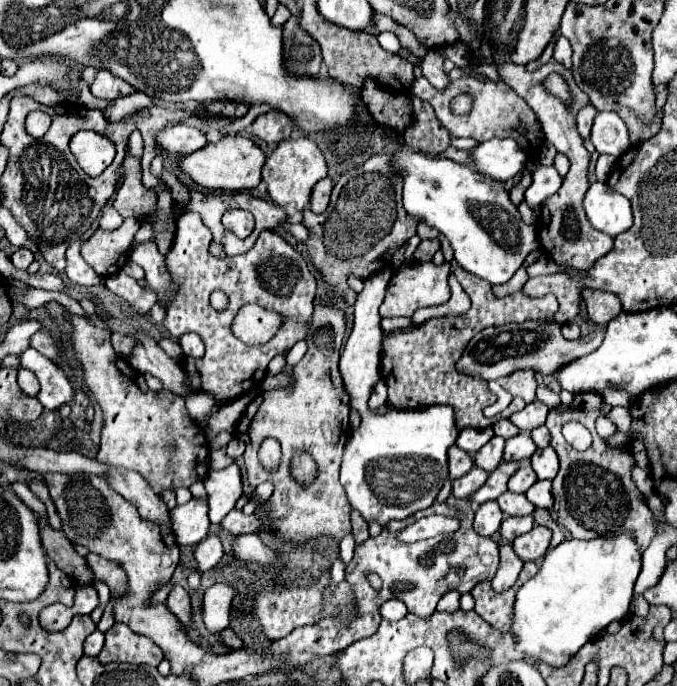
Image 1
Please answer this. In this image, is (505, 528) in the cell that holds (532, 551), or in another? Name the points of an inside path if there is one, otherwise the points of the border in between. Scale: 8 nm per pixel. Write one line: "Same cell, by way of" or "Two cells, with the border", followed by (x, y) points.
Two cells, with the border (511, 542), (513, 542), (513, 540), (516, 537), (519, 537), (520, 535), (523, 535), (524, 533), (531, 531), (535, 527), (535, 525)

